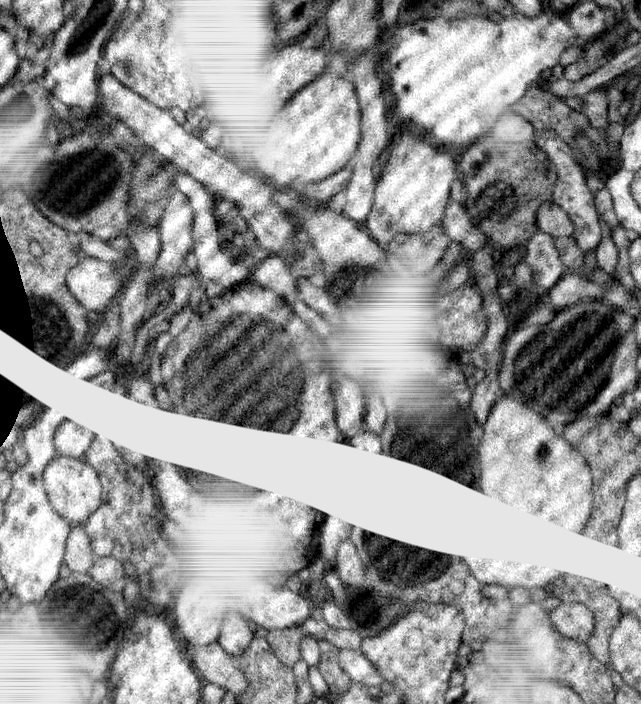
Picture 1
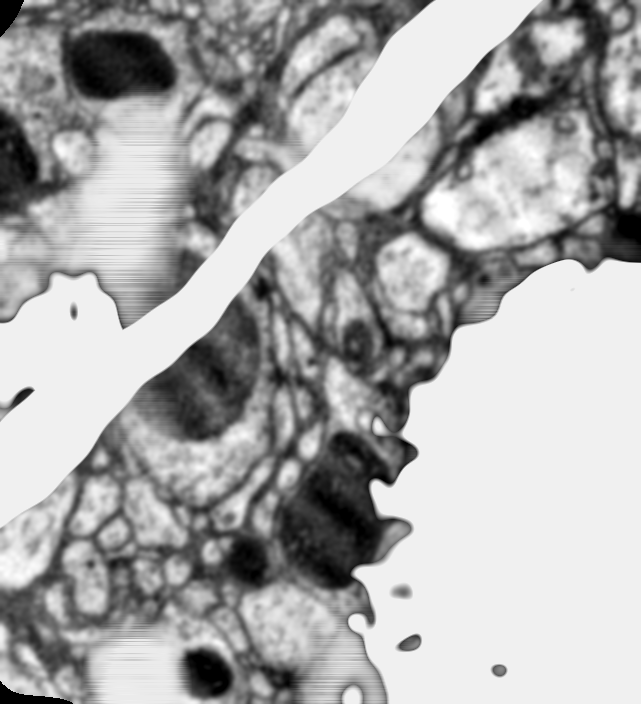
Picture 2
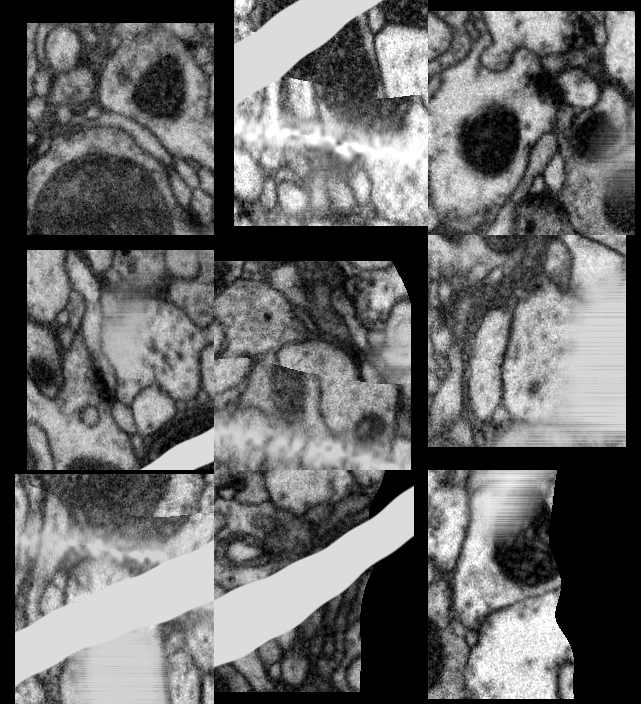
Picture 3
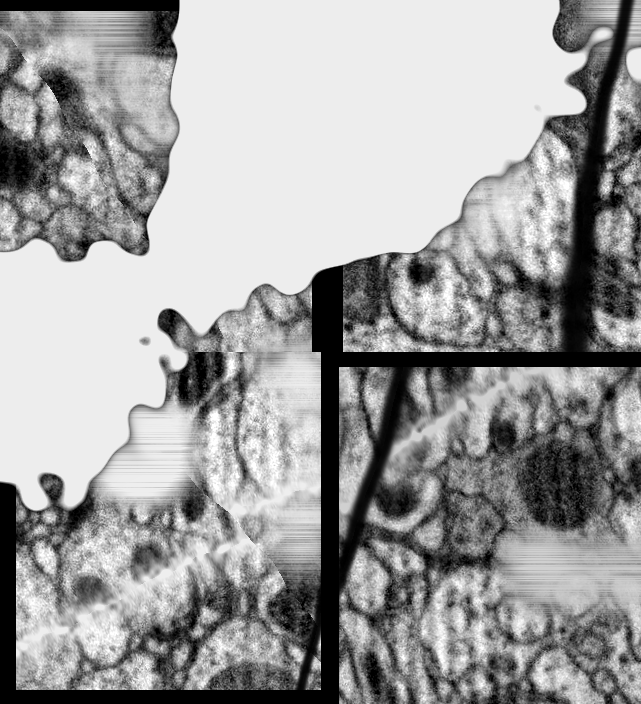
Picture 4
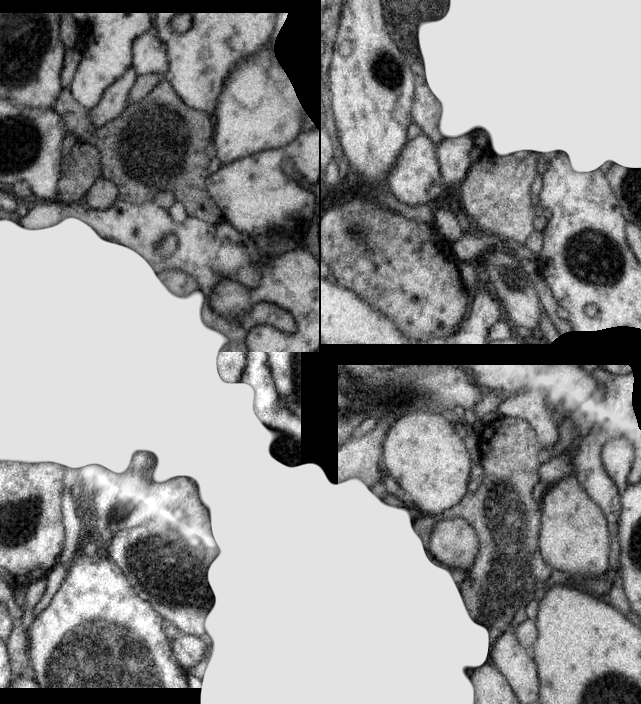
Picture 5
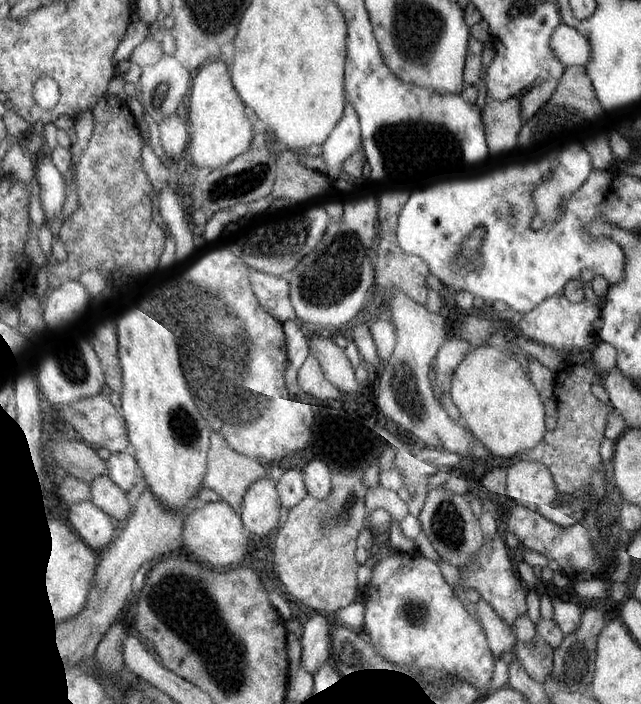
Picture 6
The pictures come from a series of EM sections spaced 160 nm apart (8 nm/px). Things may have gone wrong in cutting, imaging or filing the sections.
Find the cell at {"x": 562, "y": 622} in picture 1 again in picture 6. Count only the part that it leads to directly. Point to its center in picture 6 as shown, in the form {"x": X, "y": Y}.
{"x": 530, "y": 487}

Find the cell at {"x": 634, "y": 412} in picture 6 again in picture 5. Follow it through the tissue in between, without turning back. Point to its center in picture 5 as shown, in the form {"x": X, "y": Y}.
{"x": 529, "y": 404}

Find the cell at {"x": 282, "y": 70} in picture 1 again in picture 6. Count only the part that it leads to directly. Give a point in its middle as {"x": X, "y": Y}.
{"x": 218, "y": 129}

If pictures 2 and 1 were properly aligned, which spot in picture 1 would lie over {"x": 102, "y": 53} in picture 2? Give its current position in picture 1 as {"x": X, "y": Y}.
{"x": 74, "y": 180}

